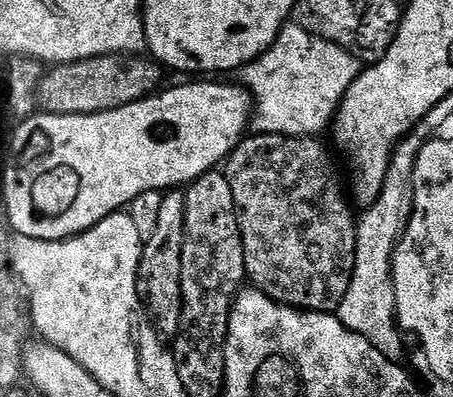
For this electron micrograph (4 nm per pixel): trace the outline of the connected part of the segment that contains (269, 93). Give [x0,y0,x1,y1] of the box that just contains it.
[240,22,360,137]

